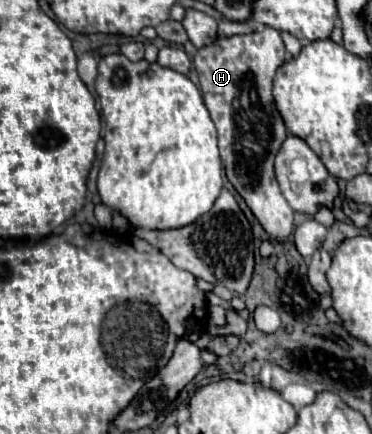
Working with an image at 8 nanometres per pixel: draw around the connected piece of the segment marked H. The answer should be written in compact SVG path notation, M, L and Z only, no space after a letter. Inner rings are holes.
M269 26L251 34L217 38L193 58L205 106L219 132L219 152L225 174L273 240L289 240L295 214L279 190L273 168L273 160L287 138L287 128L275 108L271 82L277 68L287 60L289 54L279 32Z

